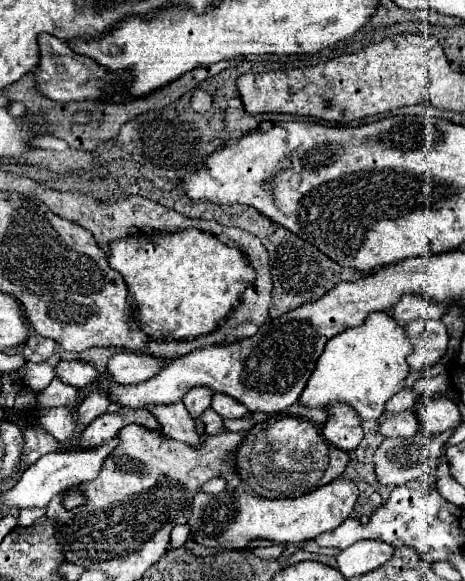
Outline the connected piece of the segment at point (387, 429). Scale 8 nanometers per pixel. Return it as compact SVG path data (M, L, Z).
M404 410L404 412L396 412L396 414L382 414L380 420L378 420L376 430L382 436L412 438L420 430L420 424L414 418L412 410Z

